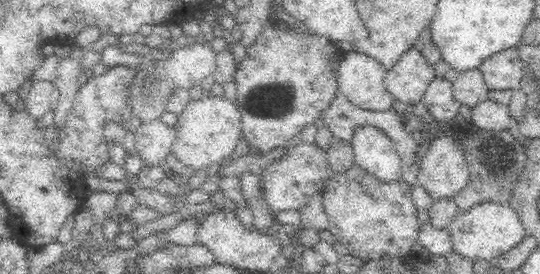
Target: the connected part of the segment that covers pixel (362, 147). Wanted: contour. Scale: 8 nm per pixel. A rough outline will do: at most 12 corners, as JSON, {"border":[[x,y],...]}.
{"border":[[355,124],[354,161],[387,180],[400,177],[395,142],[381,126]]}

